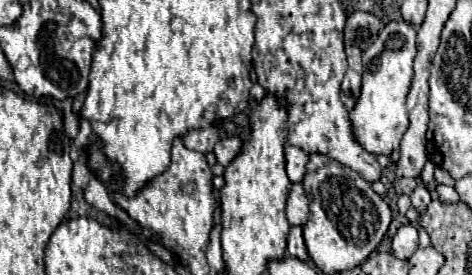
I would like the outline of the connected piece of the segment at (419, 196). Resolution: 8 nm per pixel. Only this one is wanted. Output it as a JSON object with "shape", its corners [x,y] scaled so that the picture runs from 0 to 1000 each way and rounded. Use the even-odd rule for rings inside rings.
{"shape":[[[890,669],[890,676],[873,698],[869,727],[873,727],[873,749],[881,756],[881,771],[894,778],[894,771],[907,756],[907,742],[911,742],[911,698]]]}

